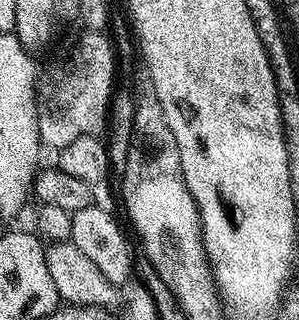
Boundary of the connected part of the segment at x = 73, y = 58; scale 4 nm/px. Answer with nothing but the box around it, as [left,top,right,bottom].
[37,32,115,151]

